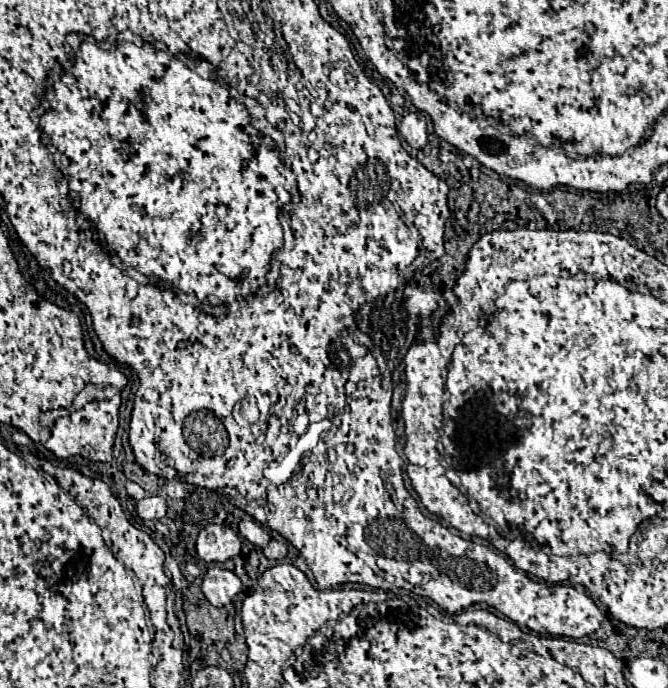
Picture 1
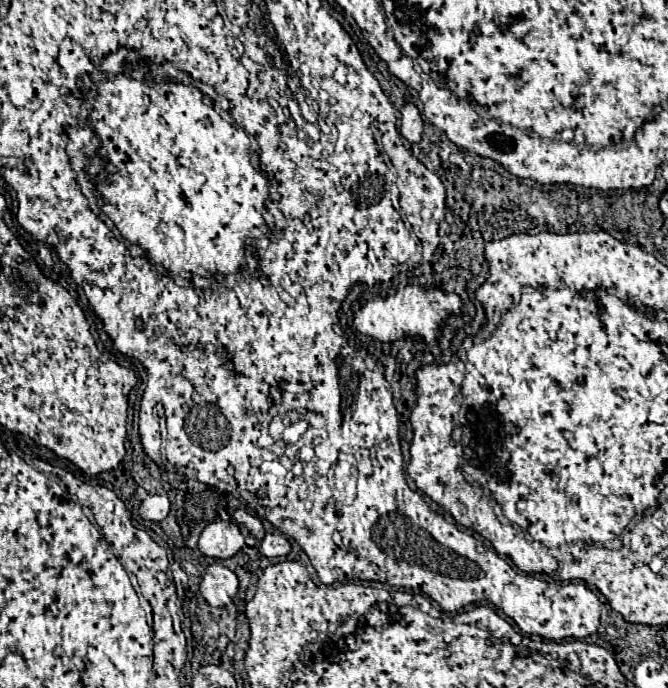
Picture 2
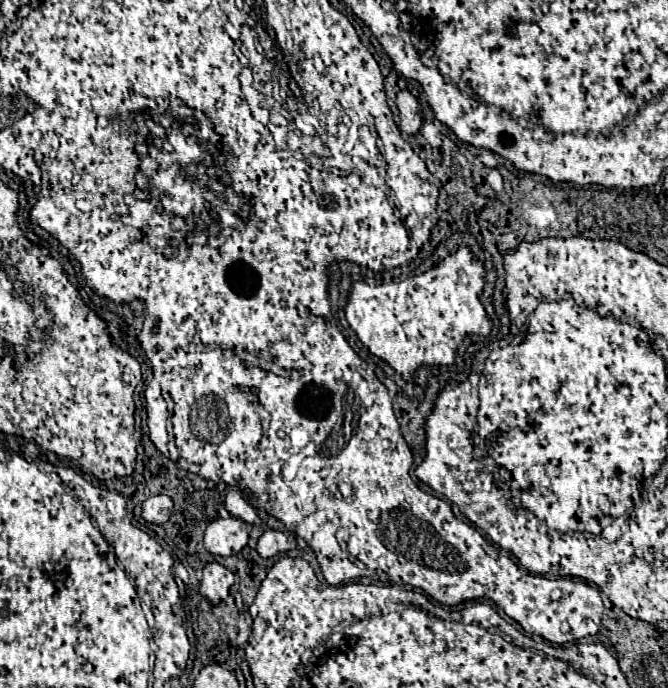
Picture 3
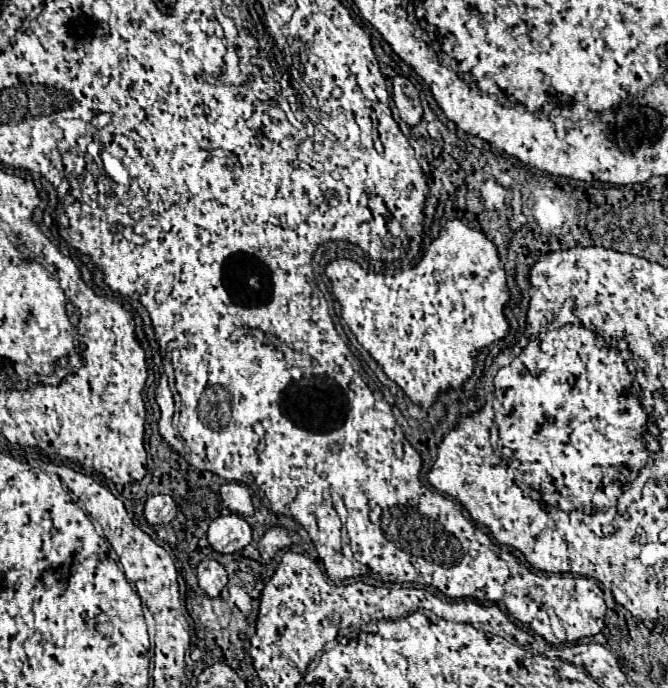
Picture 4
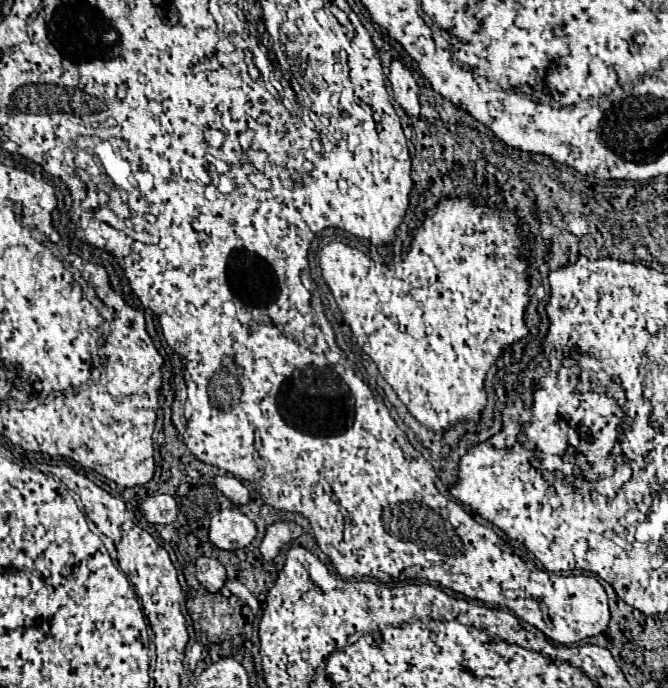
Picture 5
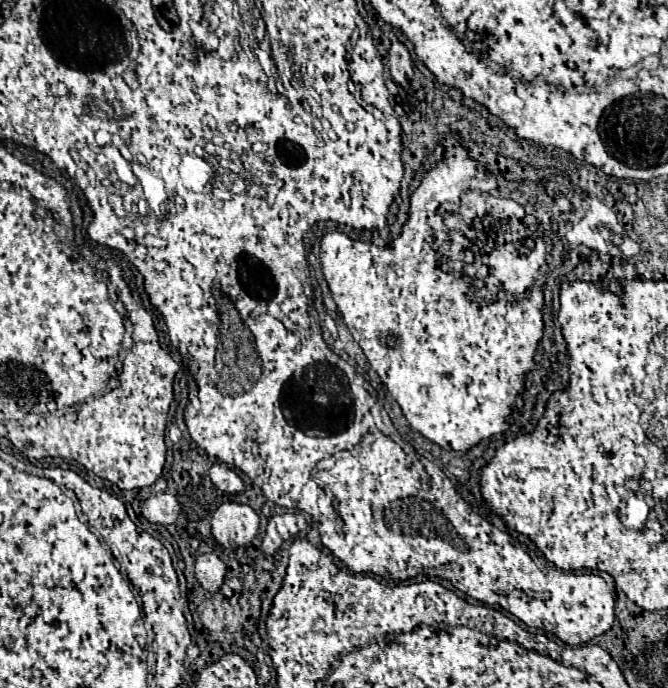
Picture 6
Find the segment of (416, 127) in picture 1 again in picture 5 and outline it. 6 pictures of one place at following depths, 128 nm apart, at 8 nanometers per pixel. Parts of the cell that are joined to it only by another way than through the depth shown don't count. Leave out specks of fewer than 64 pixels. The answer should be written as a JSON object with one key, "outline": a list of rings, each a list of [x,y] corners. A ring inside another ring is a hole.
{"outline":[[[394,60],[390,66],[390,84],[394,100],[402,106],[402,110],[408,116],[418,116],[420,104],[418,104],[418,86],[414,76],[406,70],[406,66],[400,60]]]}

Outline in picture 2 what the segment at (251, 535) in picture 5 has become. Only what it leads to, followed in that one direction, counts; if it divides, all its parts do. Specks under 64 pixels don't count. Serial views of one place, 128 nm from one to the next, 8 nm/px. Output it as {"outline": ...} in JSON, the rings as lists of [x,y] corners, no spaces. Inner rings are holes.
{"outline":[[[212,522],[208,524],[198,540],[198,548],[210,558],[230,558],[244,546],[244,536],[234,522]]]}

